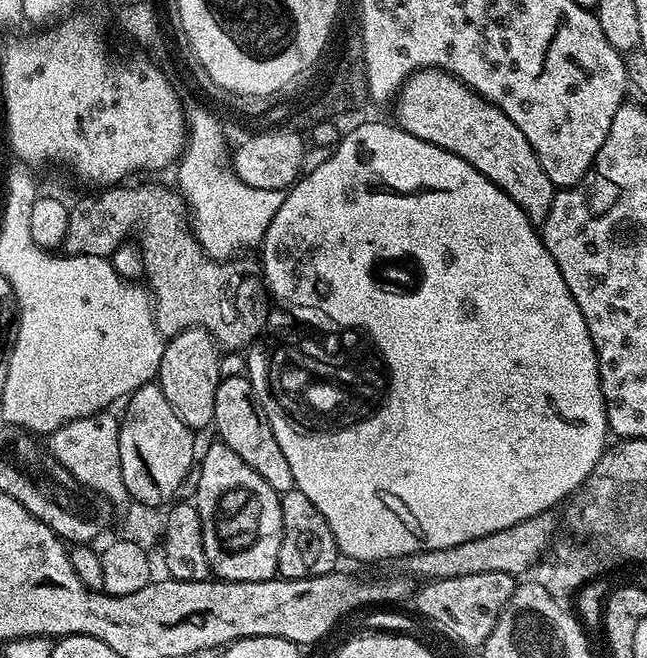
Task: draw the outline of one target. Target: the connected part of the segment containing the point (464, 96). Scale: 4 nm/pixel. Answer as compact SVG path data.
M421 68L412 73L395 97L395 123L402 130L422 138L422 142L438 146L458 158L462 158L478 174L482 174L502 194L510 198L524 211L529 220L543 222L550 210L557 189L550 182L538 154L526 142L526 134L498 110L489 100L465 86L458 77L441 68Z

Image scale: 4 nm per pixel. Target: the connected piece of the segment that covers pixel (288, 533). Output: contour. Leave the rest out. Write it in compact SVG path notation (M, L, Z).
M296 487L280 497L282 506L282 546L278 550L279 579L297 580L298 578L318 578L322 574L337 571L336 556L338 549L336 539L318 506L306 498Z

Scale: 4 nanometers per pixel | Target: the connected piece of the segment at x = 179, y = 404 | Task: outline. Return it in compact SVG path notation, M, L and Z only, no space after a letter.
M187 328L165 343L158 383L166 402L174 406L174 414L193 430L209 427L214 418L214 394L222 379L221 349L204 328Z

